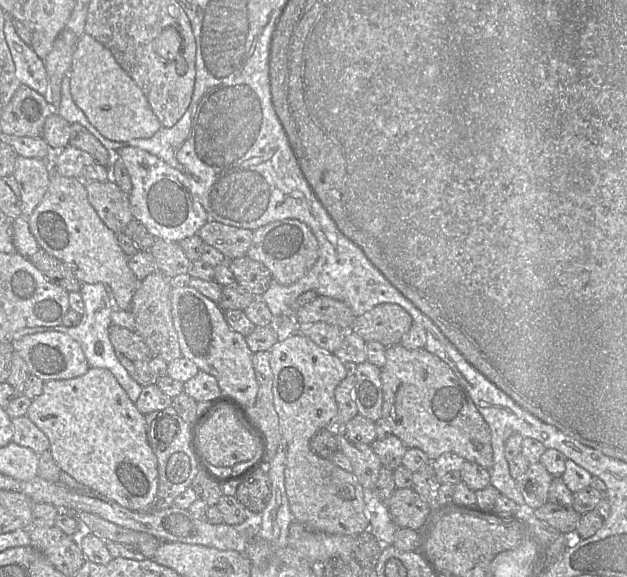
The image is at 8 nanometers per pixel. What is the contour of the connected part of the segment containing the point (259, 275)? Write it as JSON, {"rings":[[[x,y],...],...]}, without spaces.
{"rings":[[[247,255],[230,260],[228,263],[237,284],[256,298],[268,290],[273,278],[264,264]]]}

